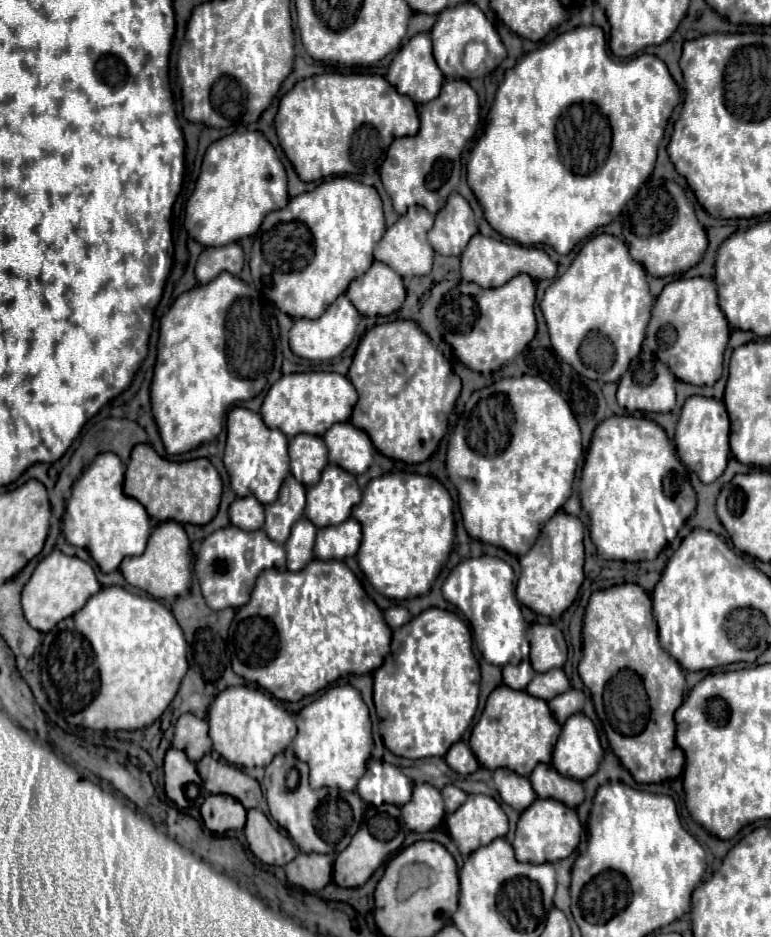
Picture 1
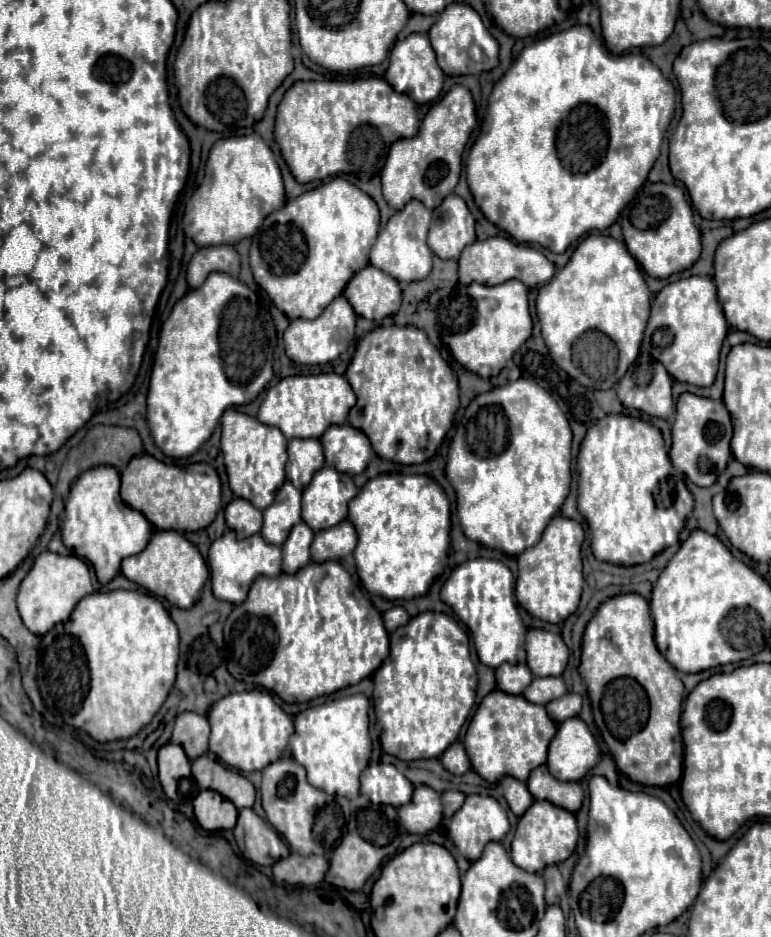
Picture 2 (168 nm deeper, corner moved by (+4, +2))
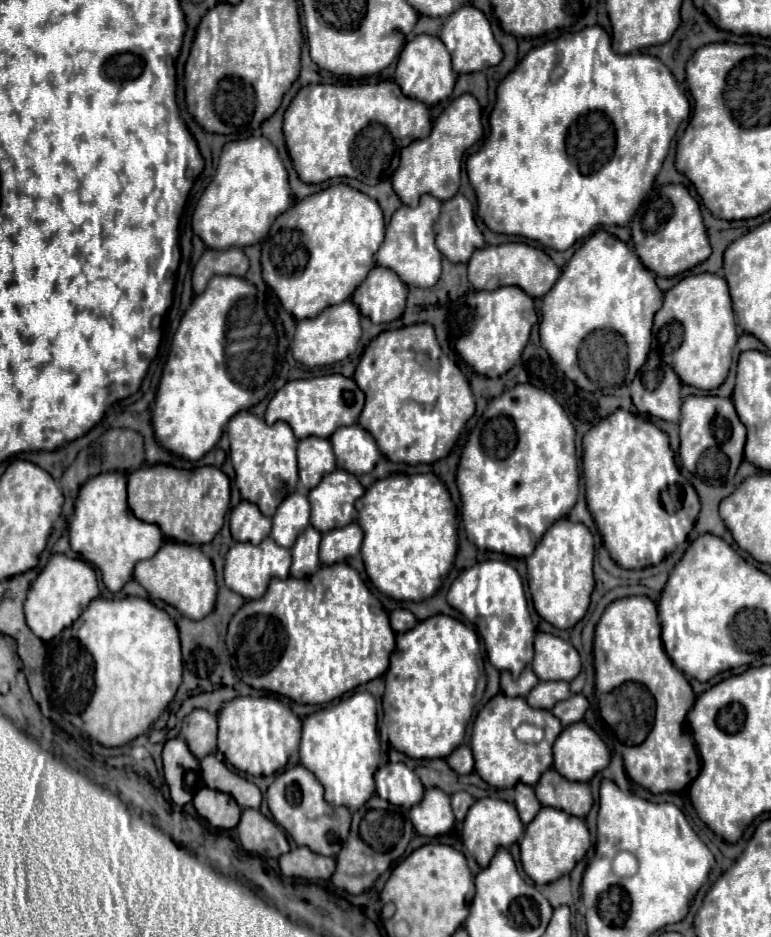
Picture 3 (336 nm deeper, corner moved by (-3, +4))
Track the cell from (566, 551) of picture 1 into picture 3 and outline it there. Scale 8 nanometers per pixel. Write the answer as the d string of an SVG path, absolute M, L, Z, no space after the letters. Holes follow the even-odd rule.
M568 518L558 520L548 528L542 542L526 558L528 564L528 590L532 592L532 602L536 612L556 628L572 628L590 605L595 587L594 539L590 530L580 522L570 522Z

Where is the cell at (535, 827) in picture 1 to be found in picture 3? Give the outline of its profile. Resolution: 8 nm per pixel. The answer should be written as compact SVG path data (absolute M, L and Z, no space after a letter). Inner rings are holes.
M542 808L536 818L526 826L524 838L520 840L522 868L536 884L548 884L576 866L590 848L590 832L584 818L560 812L558 808Z

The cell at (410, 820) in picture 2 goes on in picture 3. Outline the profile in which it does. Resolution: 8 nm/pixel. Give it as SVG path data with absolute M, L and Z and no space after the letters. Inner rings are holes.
M428 788L420 804L412 806L408 812L410 822L422 836L440 836L454 826L454 814L450 806L450 796L440 788Z

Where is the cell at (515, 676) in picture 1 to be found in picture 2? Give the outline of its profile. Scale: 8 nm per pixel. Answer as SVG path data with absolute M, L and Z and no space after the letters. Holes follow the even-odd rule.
M505 664L495 670L495 678L497 678L497 688L505 690L505 694L521 694L525 686L529 686L529 682L533 680L533 674L527 668L527 664L517 664L517 666Z

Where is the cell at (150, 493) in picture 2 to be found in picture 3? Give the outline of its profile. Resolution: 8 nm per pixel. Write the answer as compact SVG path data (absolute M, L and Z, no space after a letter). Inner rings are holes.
M168 464L142 466L128 474L128 504L136 518L160 526L166 538L204 544L210 542L224 524L226 510L230 508L230 480L214 466L194 470L180 470Z

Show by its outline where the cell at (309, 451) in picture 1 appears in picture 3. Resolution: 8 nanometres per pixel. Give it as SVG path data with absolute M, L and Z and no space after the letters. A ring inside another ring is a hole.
M304 438L298 442L298 472L300 472L300 490L312 490L322 476L336 468L336 458L332 456L332 444L326 438Z

